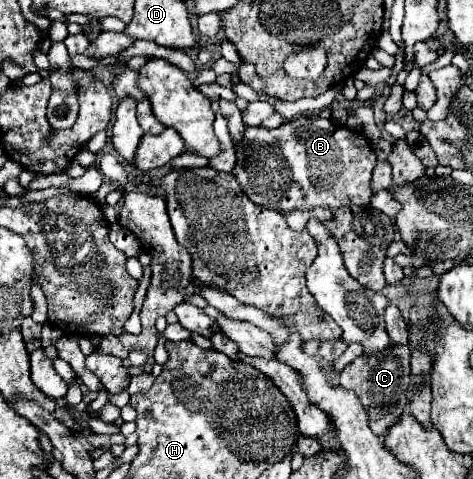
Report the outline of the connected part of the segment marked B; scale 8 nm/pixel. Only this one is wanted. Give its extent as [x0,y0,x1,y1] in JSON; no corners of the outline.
[231,115,375,215]

